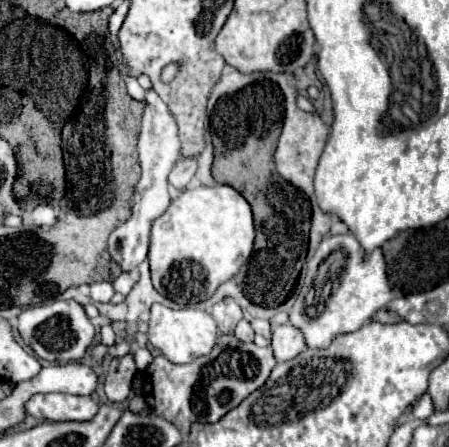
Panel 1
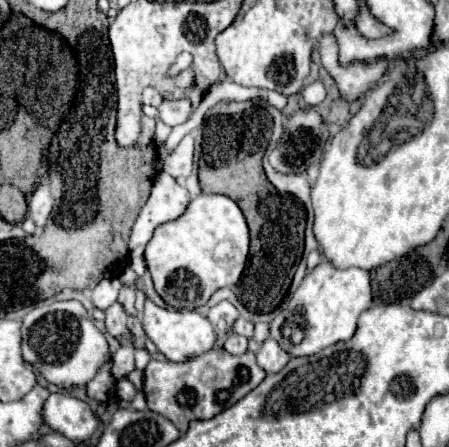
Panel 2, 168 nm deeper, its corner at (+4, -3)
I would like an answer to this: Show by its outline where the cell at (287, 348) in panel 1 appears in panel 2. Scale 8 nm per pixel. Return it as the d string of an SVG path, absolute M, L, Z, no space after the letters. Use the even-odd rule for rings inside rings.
M268 338L262 342L256 358L258 358L260 368L264 368L268 374L276 374L288 364L290 354L284 348L280 348L280 344L276 344L276 340Z

